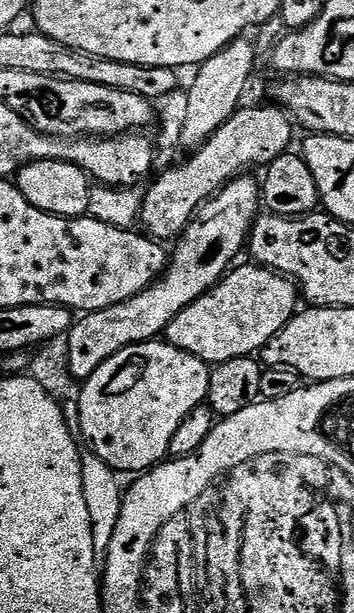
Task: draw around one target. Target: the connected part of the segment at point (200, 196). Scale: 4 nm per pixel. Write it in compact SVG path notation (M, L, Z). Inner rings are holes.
M268 104L257 105L254 109L238 108L208 141L188 154L186 161L171 166L154 179L153 186L144 190L141 199L139 229L144 236L161 243L172 242L189 226L197 210L228 181L252 170L249 169L252 165L264 167L287 152L292 146L289 144L293 141L294 122L284 109Z

